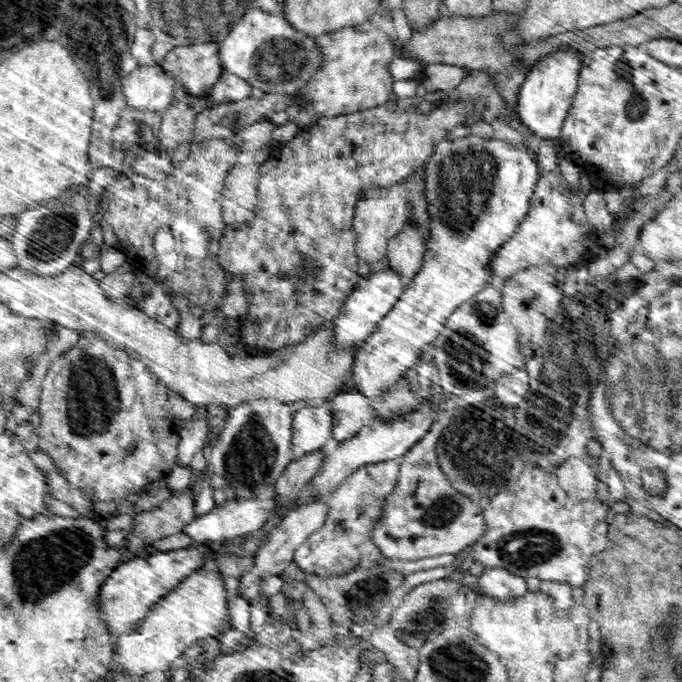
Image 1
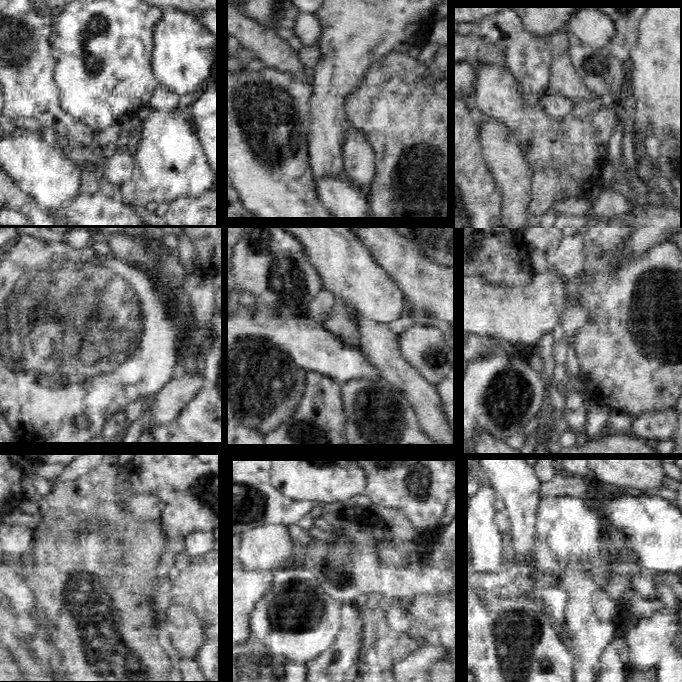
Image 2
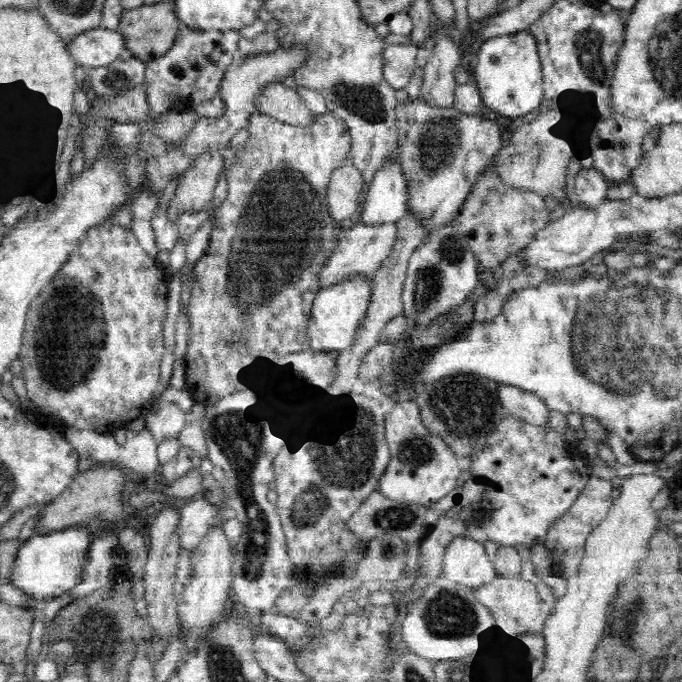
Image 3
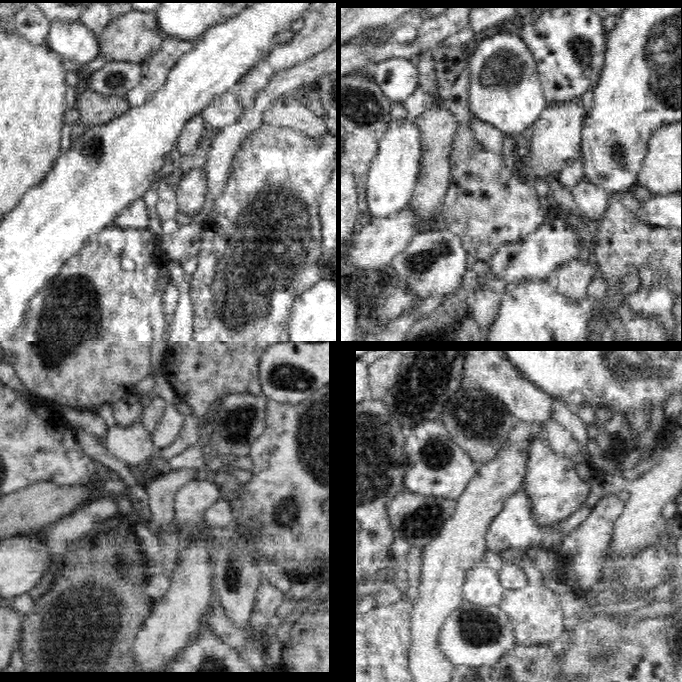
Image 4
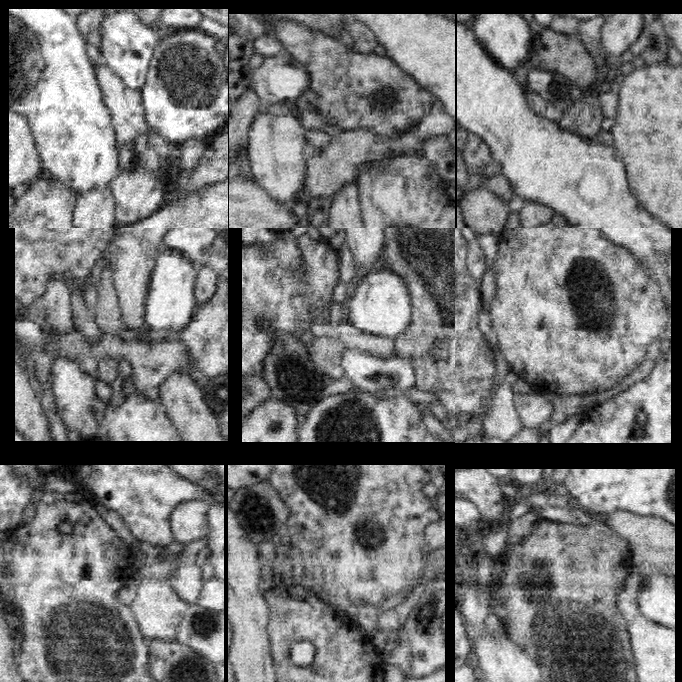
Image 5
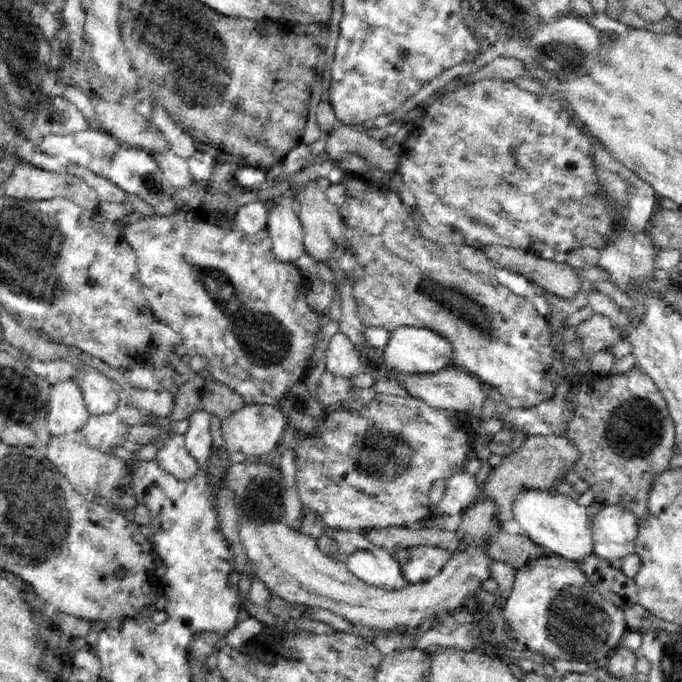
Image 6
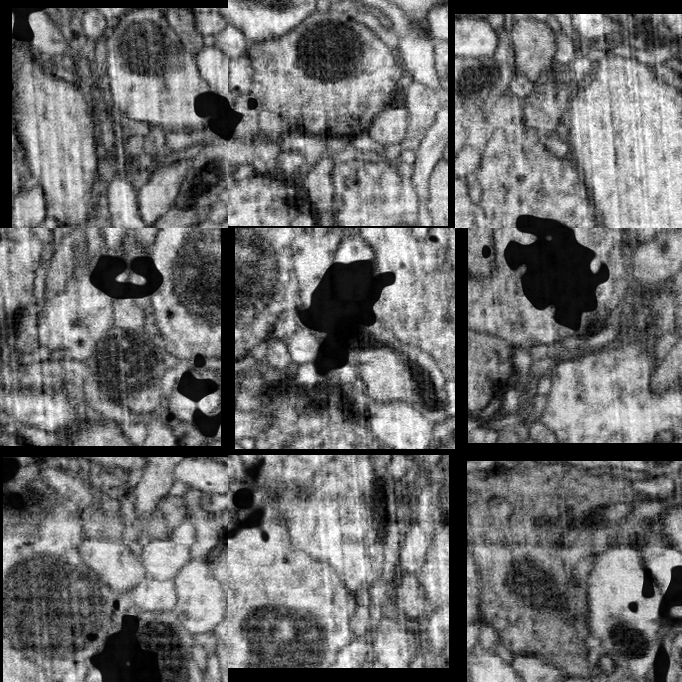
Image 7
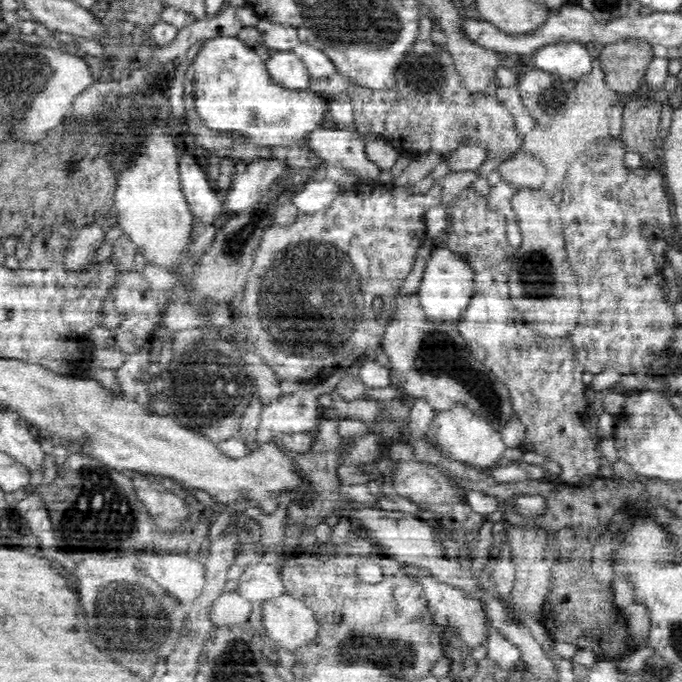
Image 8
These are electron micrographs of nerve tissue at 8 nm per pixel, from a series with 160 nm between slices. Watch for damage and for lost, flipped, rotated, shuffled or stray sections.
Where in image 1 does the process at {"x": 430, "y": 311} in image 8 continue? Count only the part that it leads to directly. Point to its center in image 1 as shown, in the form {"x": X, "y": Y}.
{"x": 479, "y": 190}

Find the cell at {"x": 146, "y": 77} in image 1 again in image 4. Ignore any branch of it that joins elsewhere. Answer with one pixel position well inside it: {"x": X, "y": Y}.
{"x": 78, "y": 45}

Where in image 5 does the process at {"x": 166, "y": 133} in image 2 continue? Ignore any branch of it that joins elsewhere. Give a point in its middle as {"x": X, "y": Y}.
{"x": 124, "y": 105}

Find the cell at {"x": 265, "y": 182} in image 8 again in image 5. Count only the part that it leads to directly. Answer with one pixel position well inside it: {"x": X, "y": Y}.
{"x": 192, "y": 236}

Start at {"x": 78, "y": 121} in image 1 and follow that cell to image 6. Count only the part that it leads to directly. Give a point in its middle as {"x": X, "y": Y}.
{"x": 663, "y": 109}

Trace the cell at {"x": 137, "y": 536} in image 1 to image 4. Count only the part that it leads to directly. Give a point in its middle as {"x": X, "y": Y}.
{"x": 26, "y": 511}

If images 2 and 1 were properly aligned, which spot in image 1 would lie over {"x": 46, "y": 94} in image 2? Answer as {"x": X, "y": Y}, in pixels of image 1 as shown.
{"x": 674, "y": 142}

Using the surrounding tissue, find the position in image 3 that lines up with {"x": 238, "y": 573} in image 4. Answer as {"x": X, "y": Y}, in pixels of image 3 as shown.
{"x": 251, "y": 584}

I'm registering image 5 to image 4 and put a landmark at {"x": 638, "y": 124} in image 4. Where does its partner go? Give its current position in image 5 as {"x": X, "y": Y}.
{"x": 50, "y": 125}

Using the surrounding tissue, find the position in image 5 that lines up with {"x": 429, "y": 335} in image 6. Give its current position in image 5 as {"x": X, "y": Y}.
{"x": 414, "y": 293}

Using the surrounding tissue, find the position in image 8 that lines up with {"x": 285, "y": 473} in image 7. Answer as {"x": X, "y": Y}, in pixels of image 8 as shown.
{"x": 373, "y": 510}

